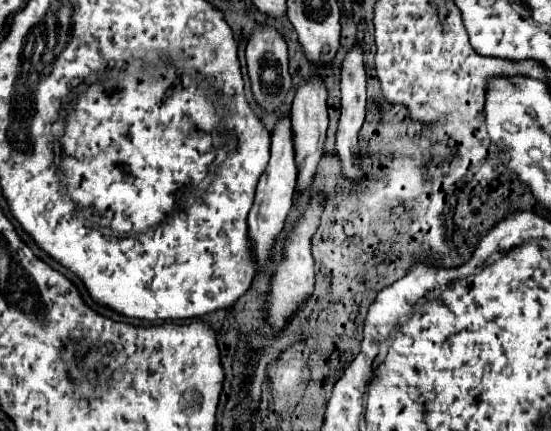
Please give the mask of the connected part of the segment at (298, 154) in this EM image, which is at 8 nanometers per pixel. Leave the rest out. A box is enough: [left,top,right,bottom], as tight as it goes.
[291,77,327,195]

